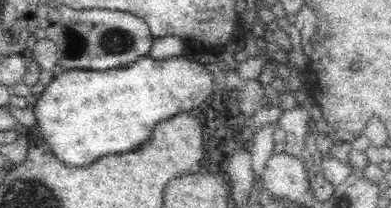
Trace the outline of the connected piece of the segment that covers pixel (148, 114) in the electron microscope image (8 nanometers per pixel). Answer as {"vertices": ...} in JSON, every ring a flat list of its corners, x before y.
{"vertices":[[187,57,157,61,141,58,129,67,110,69,106,72,65,70,54,76,30,106,35,117,33,131,40,133,42,141,64,165,86,167,108,153,136,151,154,131,156,125,180,112,190,112,194,107,206,104,216,87,213,77,205,66]]}

